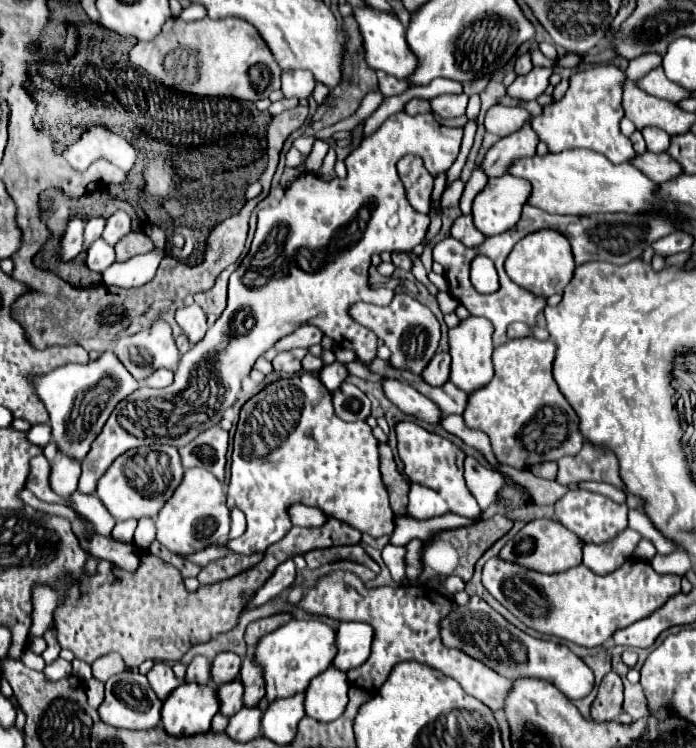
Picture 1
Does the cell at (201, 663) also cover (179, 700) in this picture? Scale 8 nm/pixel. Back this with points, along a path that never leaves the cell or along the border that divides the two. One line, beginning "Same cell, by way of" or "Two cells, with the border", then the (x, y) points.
Two cells, with the border (185, 682), (199, 684), (208, 684), (211, 682)

